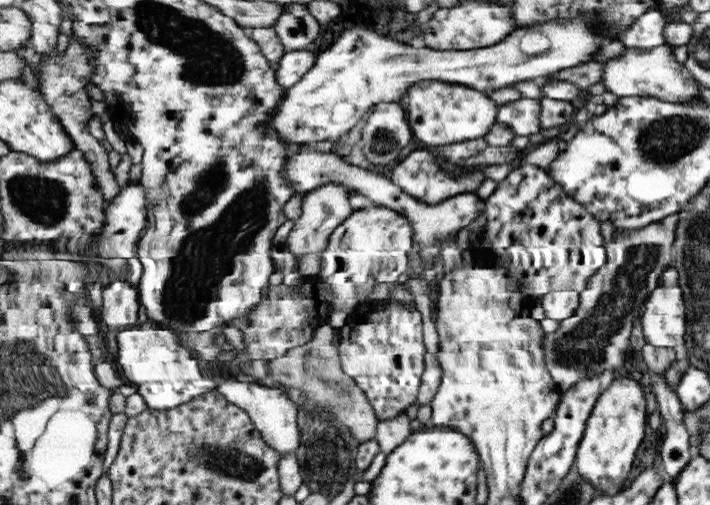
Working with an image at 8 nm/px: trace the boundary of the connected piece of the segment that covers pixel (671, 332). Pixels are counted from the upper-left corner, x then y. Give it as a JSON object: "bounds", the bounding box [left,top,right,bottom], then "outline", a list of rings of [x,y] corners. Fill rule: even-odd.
{"bounds":[639,284,686,348],"outline":[[[658,284],[642,304],[643,310],[639,314],[641,333],[644,341],[657,348],[673,348],[679,344],[686,344],[686,324],[682,292],[677,285],[664,287]]]}

